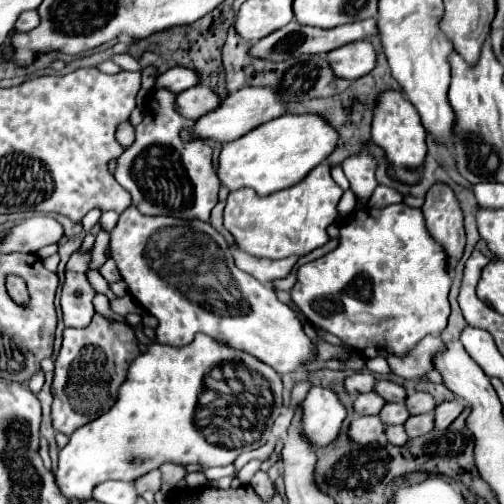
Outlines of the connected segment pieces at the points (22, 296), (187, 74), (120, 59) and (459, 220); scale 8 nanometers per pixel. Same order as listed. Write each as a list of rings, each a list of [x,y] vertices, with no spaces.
[[[9,275],[9,277],[7,277],[7,289],[9,289],[11,297],[13,297],[15,301],[19,301],[19,303],[23,303],[23,301],[29,297],[27,287],[25,287],[25,281],[23,281],[21,277],[17,277],[17,275]]]
[[[173,67],[173,69],[157,75],[155,89],[163,87],[171,93],[179,93],[179,91],[185,91],[189,87],[195,87],[197,83],[199,83],[199,75],[195,71],[185,69],[185,67]]]
[[[119,53],[119,55],[113,55],[111,61],[115,61],[121,69],[129,69],[129,71],[141,71],[141,65],[127,53]]]
[[[435,183],[421,207],[429,235],[439,243],[447,255],[447,265],[453,267],[463,255],[465,229],[463,215],[453,191],[445,183]]]

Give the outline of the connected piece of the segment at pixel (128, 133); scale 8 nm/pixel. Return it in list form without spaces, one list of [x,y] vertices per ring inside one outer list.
[[[129,121],[123,123],[123,125],[119,127],[119,131],[117,131],[117,139],[121,139],[121,143],[125,143],[125,147],[129,147],[129,145],[133,143],[135,133],[133,133],[133,125],[131,125]]]

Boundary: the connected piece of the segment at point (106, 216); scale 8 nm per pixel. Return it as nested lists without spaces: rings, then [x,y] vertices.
[[[106,211],[102,213],[99,223],[104,230],[110,233],[112,229],[116,226],[118,219],[118,213],[116,213],[115,211]]]

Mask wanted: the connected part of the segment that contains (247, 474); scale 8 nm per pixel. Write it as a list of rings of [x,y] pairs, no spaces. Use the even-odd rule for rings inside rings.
[[[251,462],[246,464],[242,470],[239,471],[237,478],[242,482],[242,484],[248,484],[248,482],[253,478],[253,475],[259,470],[259,462]]]

